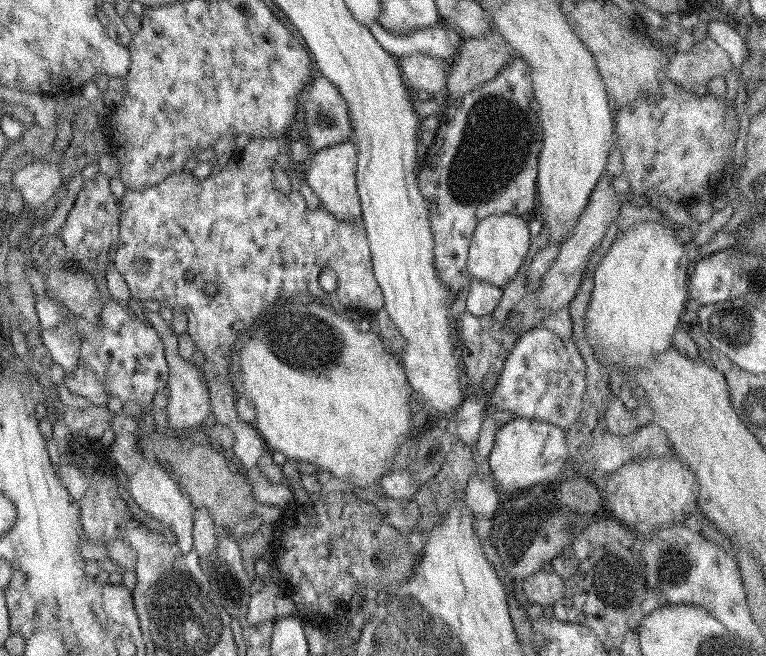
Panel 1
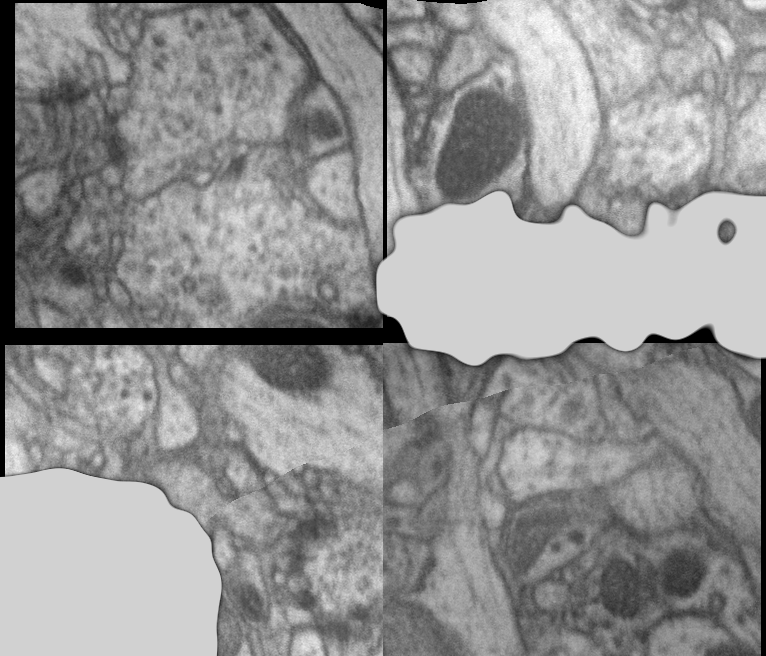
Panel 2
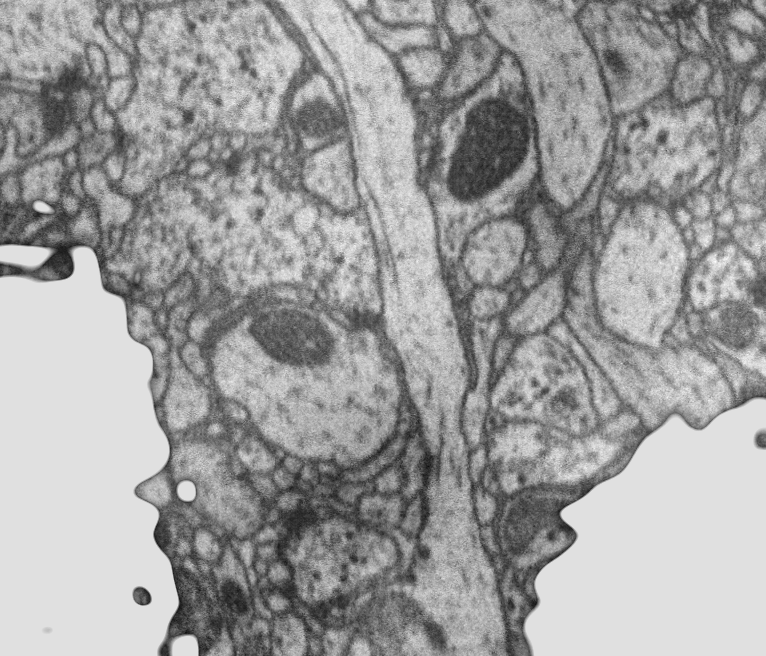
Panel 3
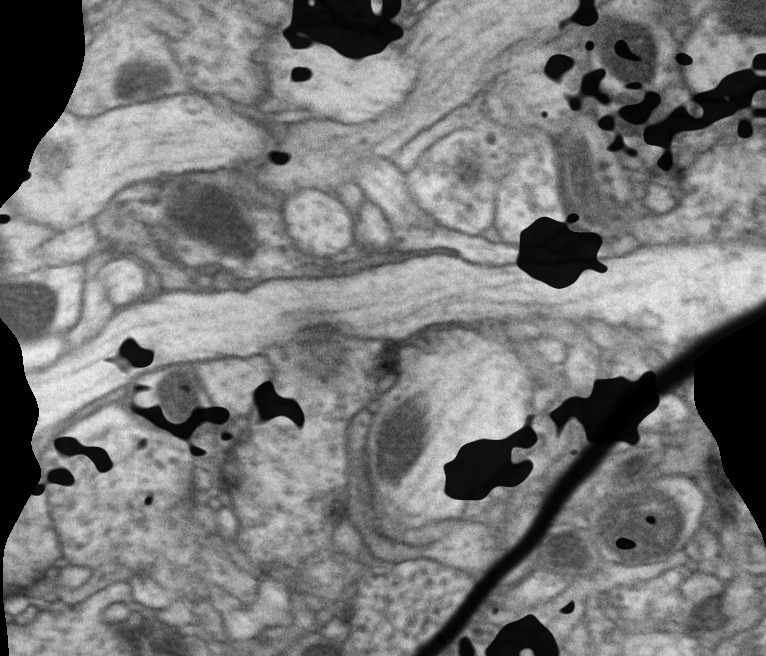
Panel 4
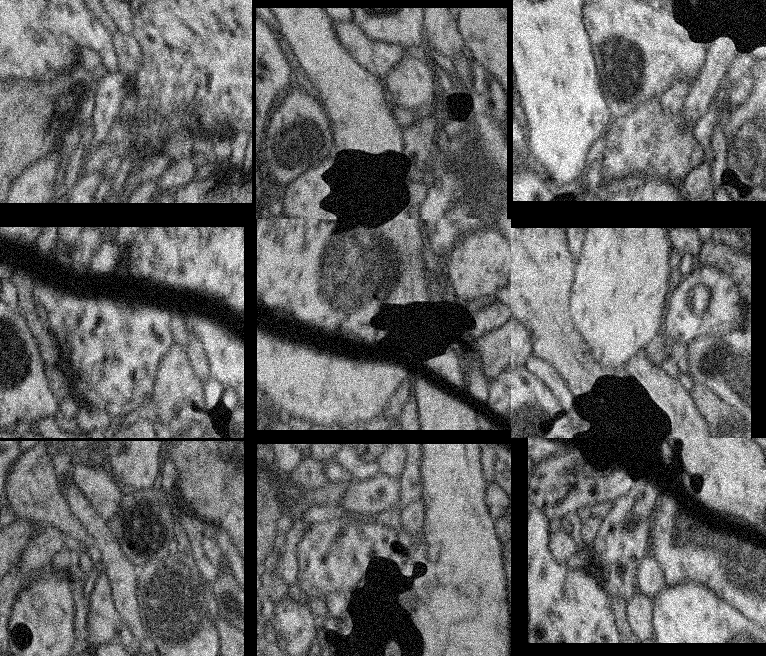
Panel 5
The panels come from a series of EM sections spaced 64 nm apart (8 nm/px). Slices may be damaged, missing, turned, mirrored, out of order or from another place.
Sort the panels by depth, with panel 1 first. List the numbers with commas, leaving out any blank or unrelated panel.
1, 2, 3, 4, 5

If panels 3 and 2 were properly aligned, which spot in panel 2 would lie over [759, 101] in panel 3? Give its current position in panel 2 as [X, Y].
[749, 95]

